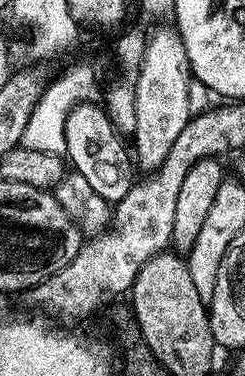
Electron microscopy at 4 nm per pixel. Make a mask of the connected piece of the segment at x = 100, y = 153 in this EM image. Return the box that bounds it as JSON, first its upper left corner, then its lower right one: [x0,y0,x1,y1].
[65,102,133,204]

